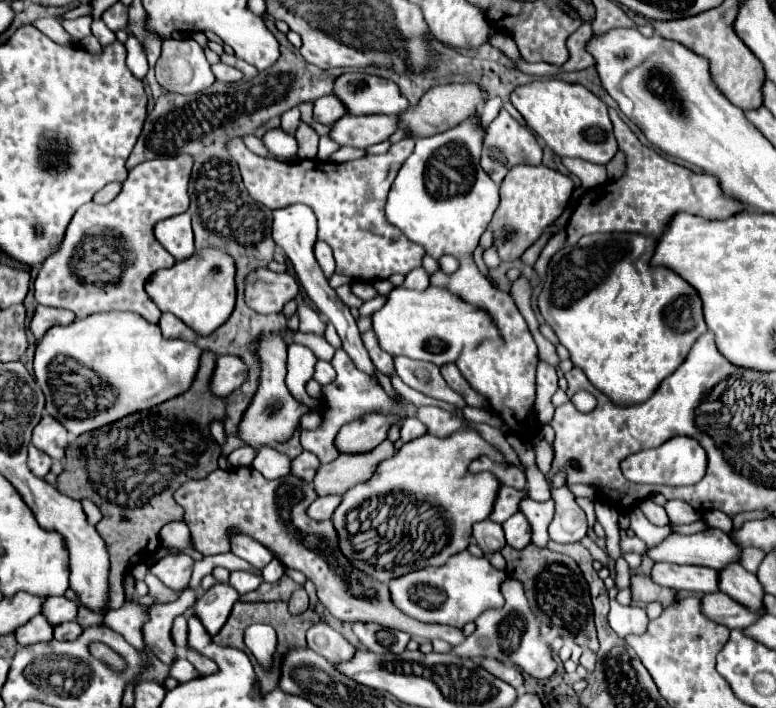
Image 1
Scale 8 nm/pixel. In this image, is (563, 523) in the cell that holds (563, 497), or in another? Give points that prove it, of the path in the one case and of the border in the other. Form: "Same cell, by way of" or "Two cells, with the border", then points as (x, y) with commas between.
Same cell, by way of (563, 510)

